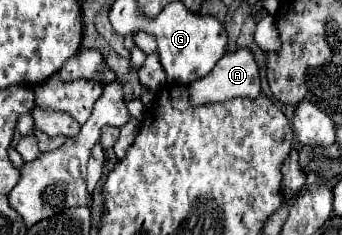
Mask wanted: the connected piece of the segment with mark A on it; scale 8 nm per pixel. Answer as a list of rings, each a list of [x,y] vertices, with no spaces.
[[[249,48],[227,52],[221,62],[197,82],[189,84],[193,102],[223,102],[237,96],[257,98],[261,94],[259,64]]]

